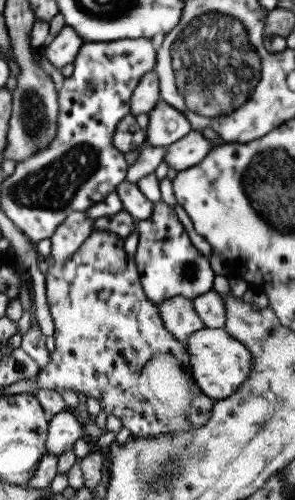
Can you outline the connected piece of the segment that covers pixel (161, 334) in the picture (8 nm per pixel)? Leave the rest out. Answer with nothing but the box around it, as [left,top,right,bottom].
[34,231,212,438]

